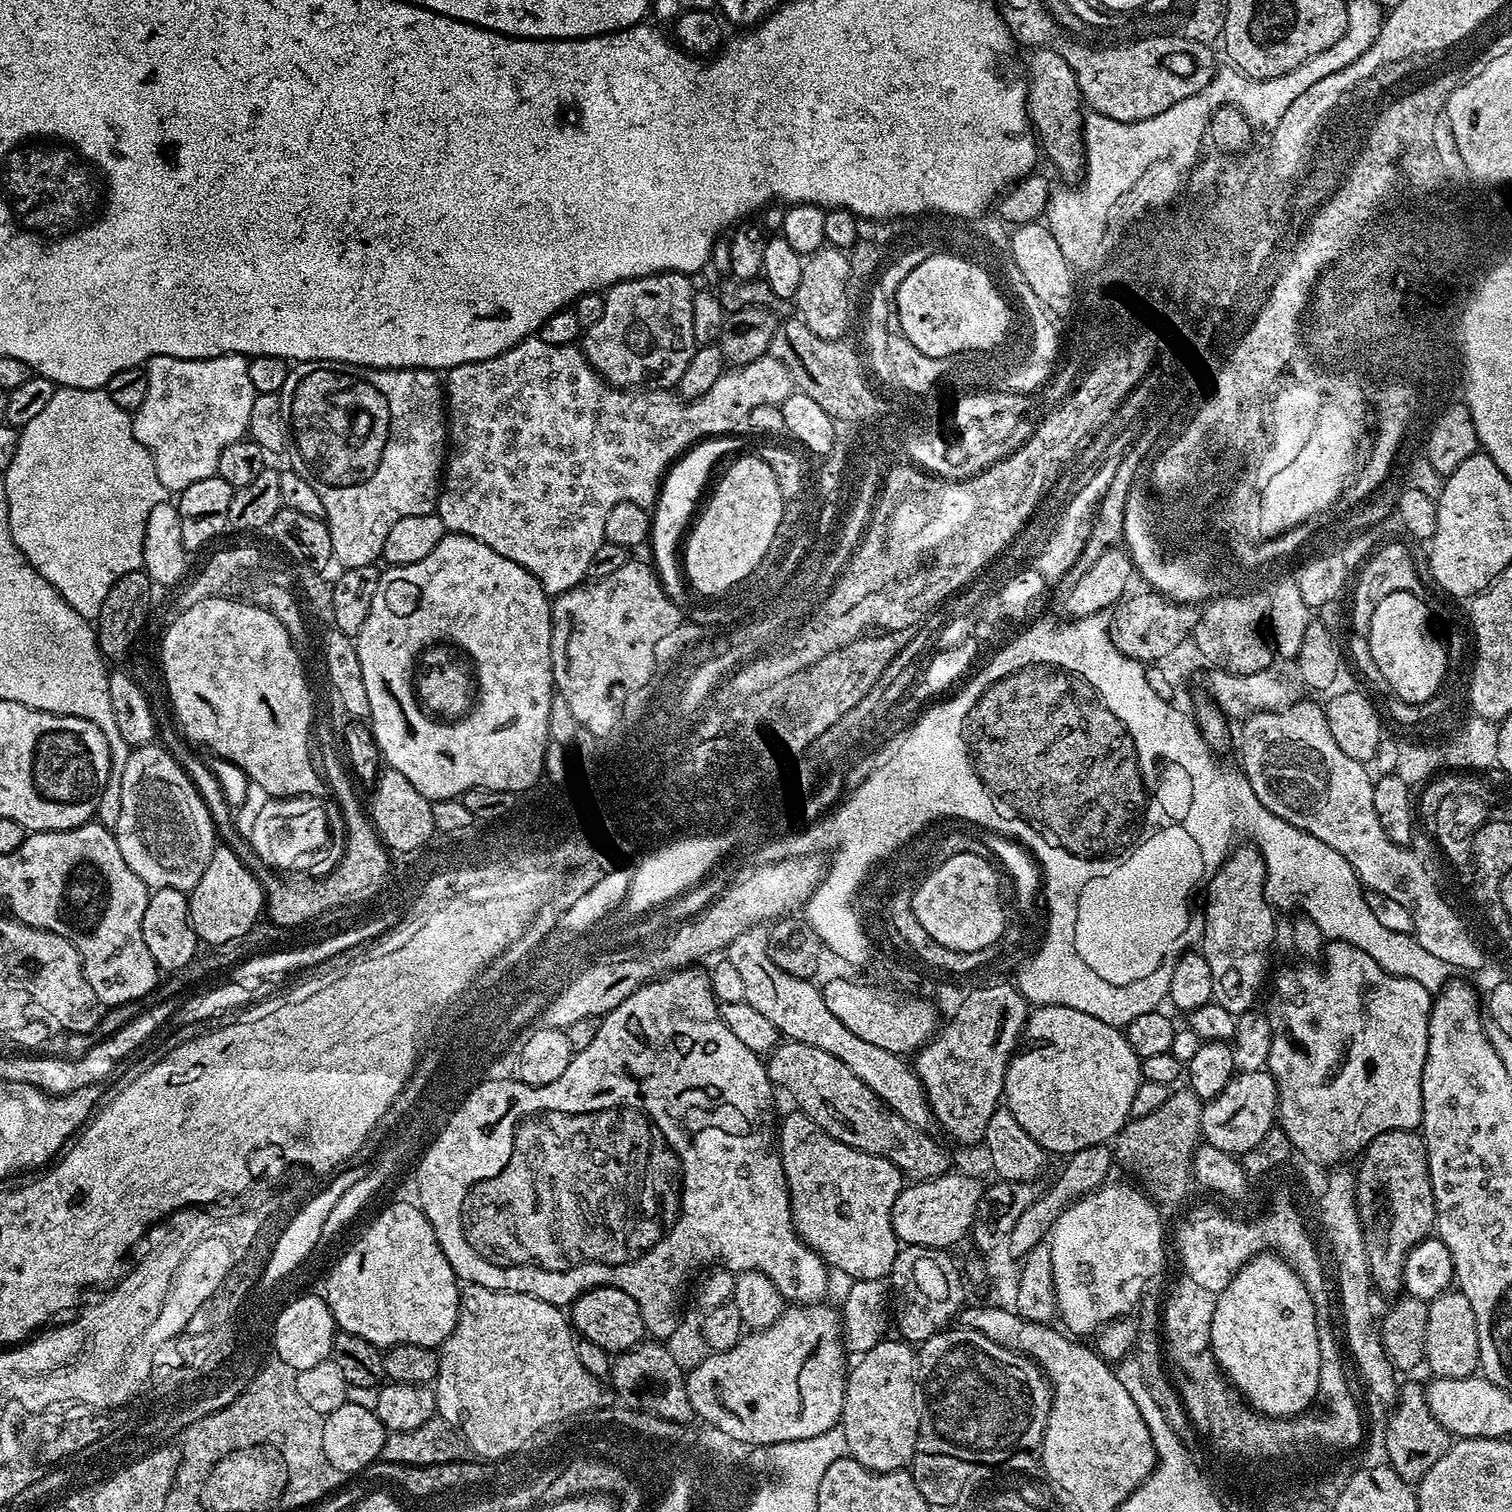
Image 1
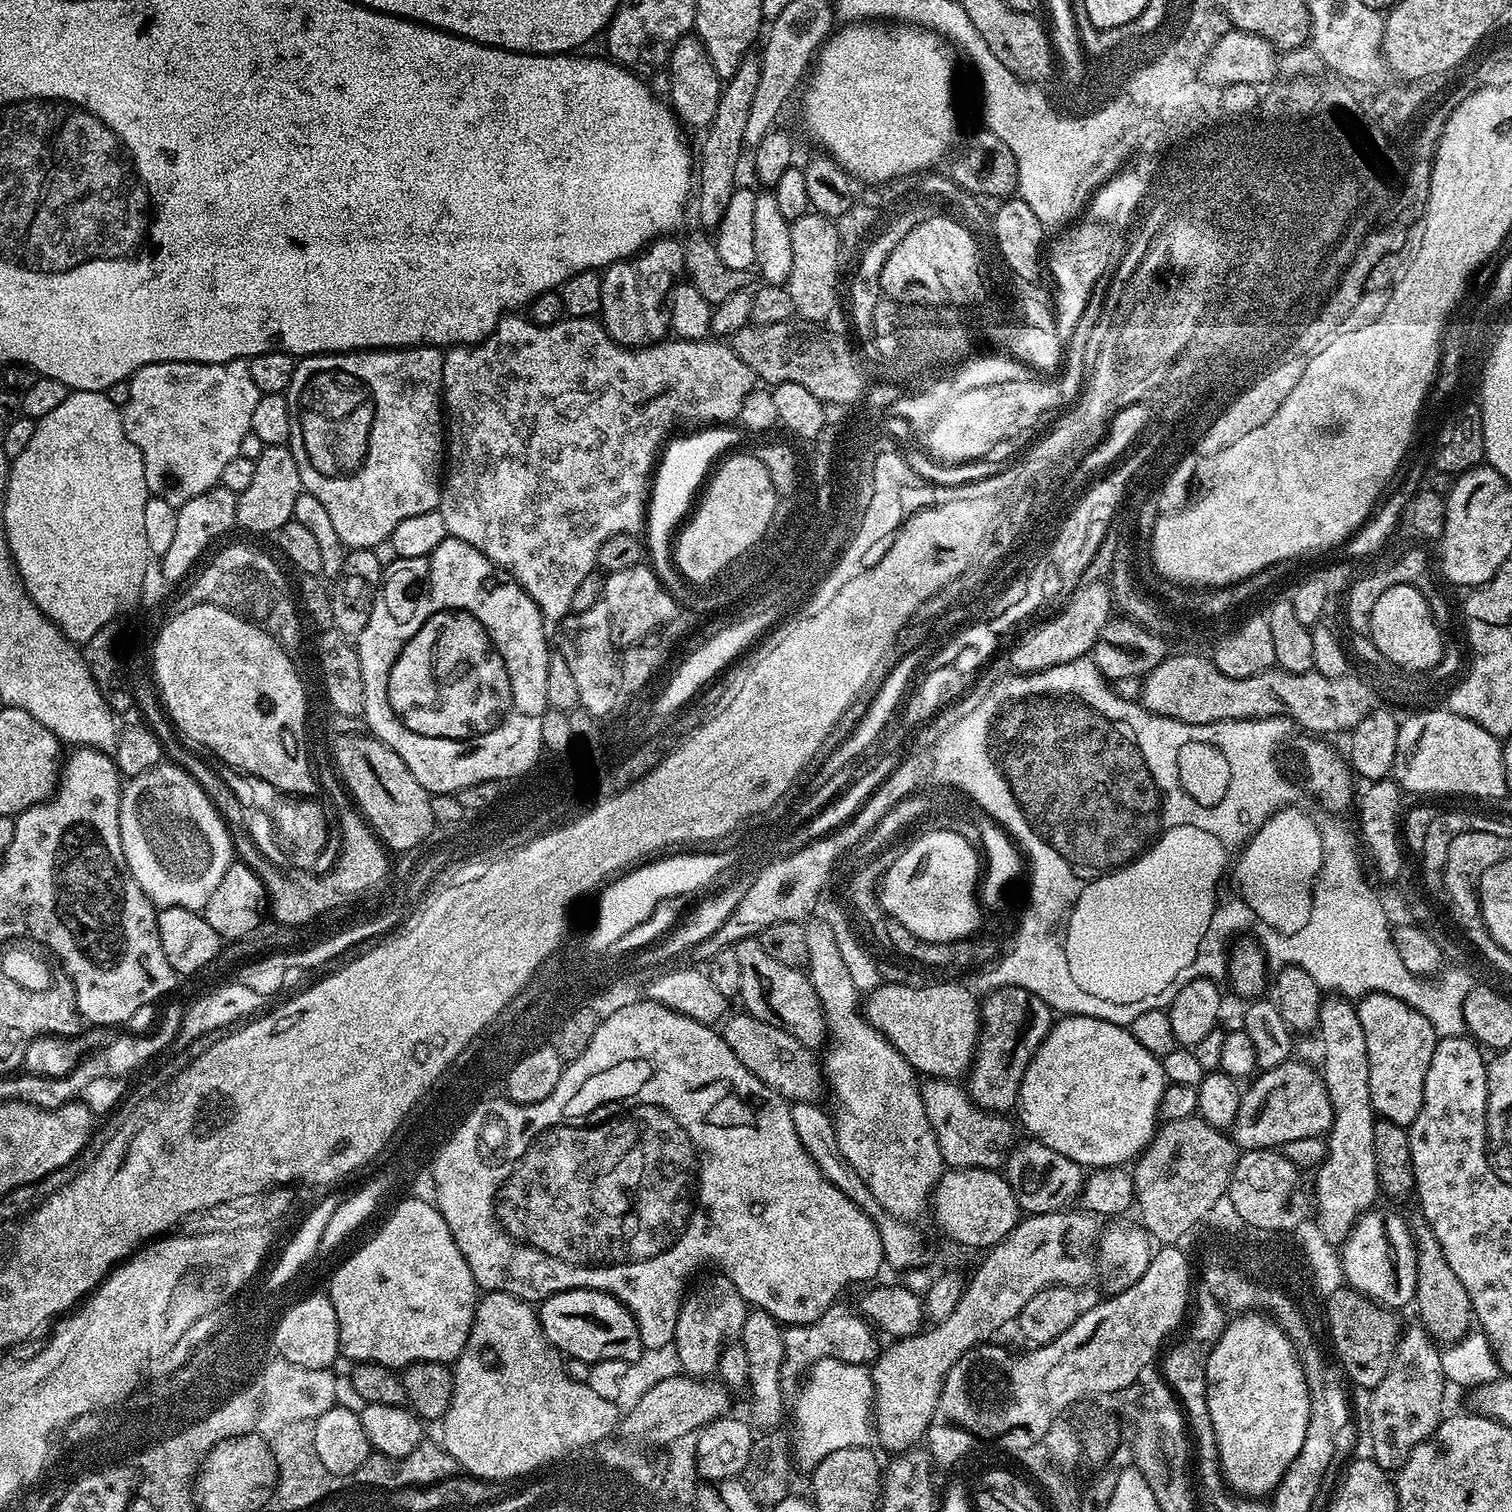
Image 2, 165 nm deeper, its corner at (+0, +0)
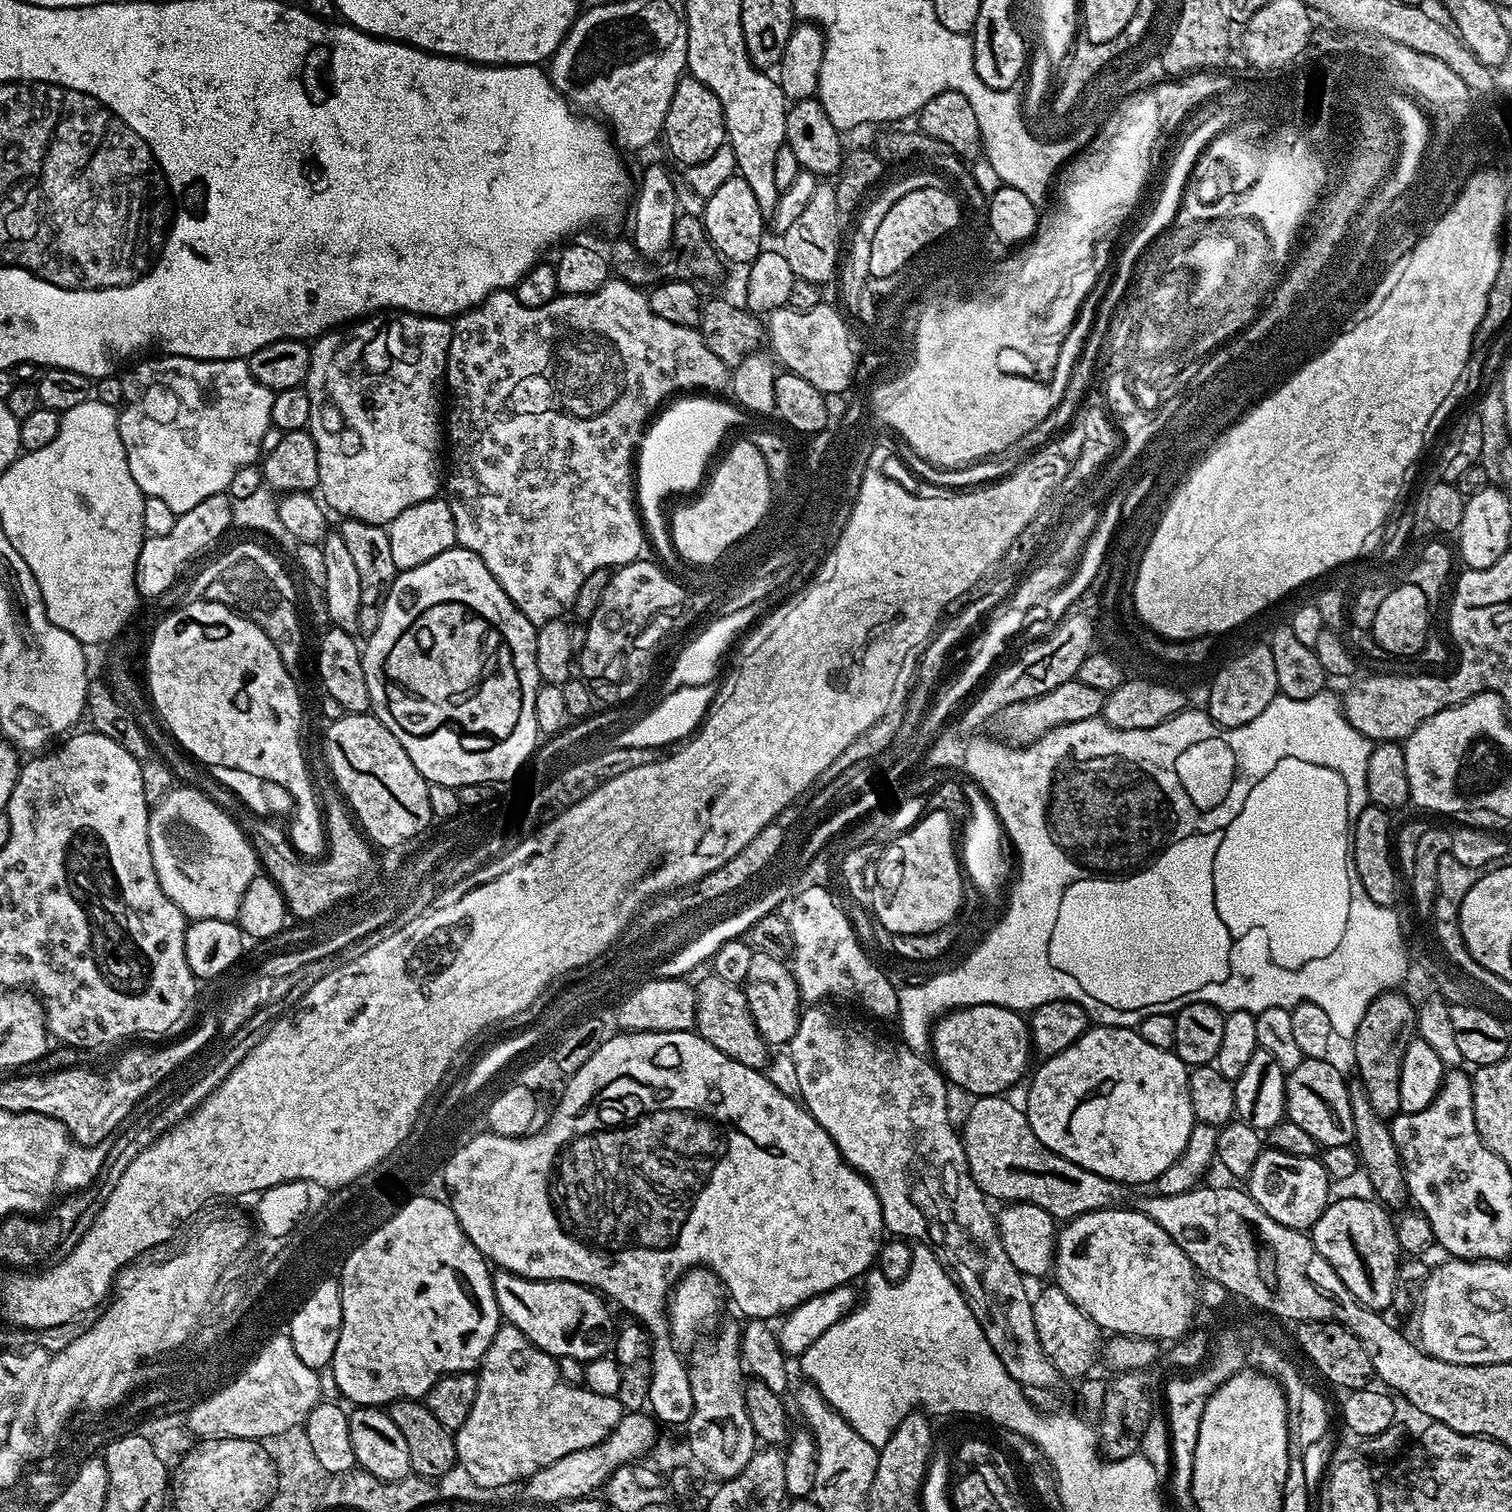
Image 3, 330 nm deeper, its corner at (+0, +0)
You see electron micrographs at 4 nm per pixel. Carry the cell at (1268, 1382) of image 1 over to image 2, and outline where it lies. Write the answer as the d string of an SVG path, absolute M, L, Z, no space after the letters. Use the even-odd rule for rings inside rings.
M1248 1310L1237 1320L1223 1325L1223 1332L1204 1364L1207 1380L1209 1418L1217 1436L1222 1480L1241 1497L1264 1498L1275 1491L1294 1458L1302 1449L1310 1422L1312 1396L1297 1345L1263 1311Z

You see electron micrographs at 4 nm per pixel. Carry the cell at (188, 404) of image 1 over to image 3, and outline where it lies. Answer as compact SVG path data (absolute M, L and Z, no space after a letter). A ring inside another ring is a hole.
M167 354L159 357L161 360L144 360L137 368L132 368L128 373L123 373L124 382L124 401L119 409L120 433L122 434L122 446L126 446L126 462L130 466L130 474L134 477L134 482L143 490L145 497L153 496L160 501L166 502L170 510L176 513L194 510L198 502L206 502L206 498L219 496L227 493L230 486L230 478L238 474L248 464L256 464L261 459L264 439L267 438L268 432L272 428L272 419L270 418L270 406L274 393L262 382L250 374L247 359L238 360L195 360L185 356L170 356Z

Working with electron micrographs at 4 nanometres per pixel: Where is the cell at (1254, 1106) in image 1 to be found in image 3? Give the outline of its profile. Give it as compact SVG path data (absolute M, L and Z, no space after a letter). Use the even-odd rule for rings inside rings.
M1305 1059L1286 1076L1287 1119L1306 1130L1321 1149L1351 1145L1355 1141L1354 1116L1351 1114L1349 1081L1331 1064L1331 1059Z

